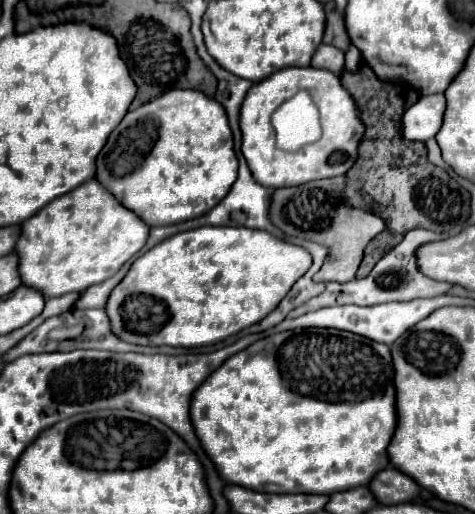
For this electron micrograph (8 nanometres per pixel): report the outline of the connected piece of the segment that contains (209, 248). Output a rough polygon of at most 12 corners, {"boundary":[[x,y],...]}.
{"boundary":[[199,227],[143,253],[105,311],[135,345],[267,317],[305,247]]}

